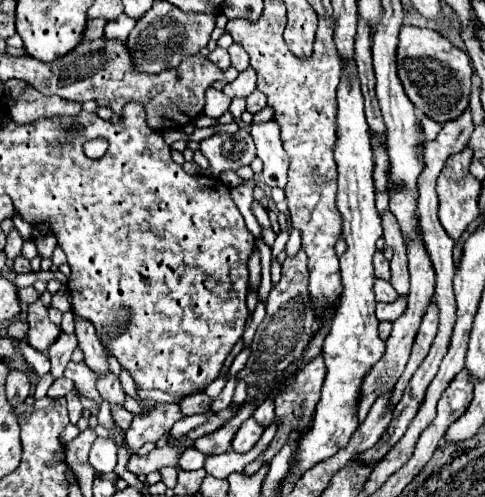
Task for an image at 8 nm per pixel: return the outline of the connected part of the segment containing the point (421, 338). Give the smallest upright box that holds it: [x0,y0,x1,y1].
[392,300,438,408]

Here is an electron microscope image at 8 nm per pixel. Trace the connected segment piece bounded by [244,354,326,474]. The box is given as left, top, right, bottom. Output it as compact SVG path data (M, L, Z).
M322 354L316 356L312 362L308 362L300 374L296 376L296 380L292 384L288 384L288 388L284 388L284 392L280 392L280 396L276 396L276 420L282 420L282 424L278 426L278 432L274 436L274 440L270 442L268 450L264 454L260 454L252 464L248 464L244 468L244 474L254 474L264 462L270 462L274 458L274 454L284 446L284 442L288 440L288 432L292 428L300 428L302 432L310 426L312 422L312 412L314 412L314 406L316 402L320 400L320 390L322 390L322 382L324 382L324 376L326 376L326 364L324 364L324 358Z

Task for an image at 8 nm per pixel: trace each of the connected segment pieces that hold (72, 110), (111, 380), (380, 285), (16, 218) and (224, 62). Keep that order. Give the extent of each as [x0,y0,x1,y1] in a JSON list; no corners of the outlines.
[[10,86,82,124],[96,372,124,404],[374,278,398,302],[12,210,33,240],[208,48,230,70]]

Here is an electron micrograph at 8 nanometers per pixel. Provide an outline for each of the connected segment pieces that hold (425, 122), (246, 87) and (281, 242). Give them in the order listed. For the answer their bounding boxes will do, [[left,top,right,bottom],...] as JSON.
[[420,114,440,140],[222,68,256,98],[272,218,292,258]]

